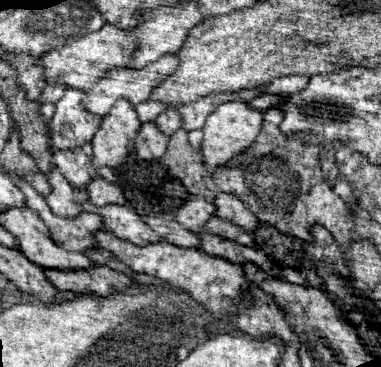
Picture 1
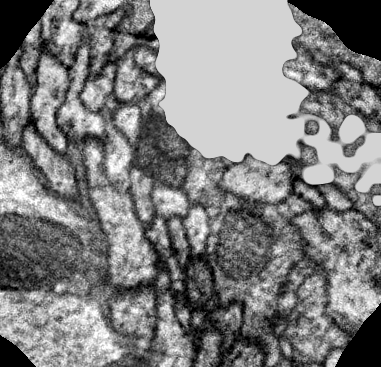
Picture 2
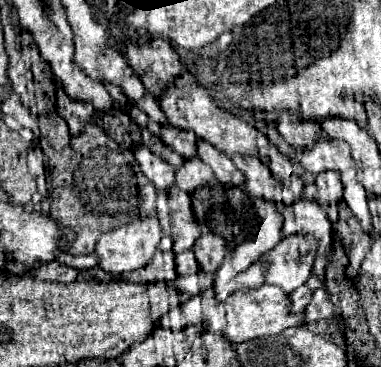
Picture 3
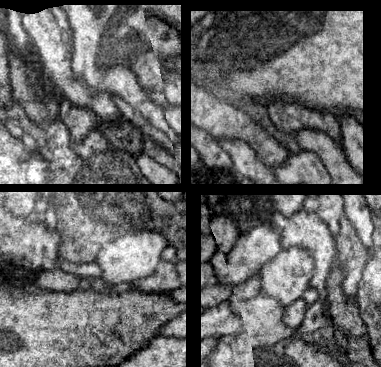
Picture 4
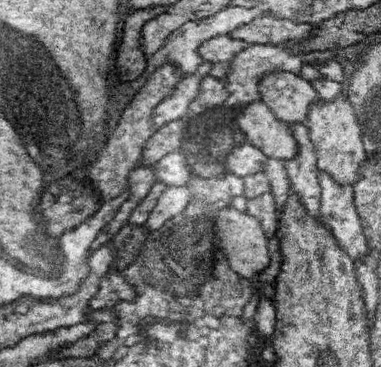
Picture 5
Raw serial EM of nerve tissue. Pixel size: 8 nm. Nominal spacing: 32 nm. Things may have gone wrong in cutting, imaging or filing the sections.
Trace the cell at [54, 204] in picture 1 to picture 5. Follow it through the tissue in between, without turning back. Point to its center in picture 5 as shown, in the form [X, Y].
[223, 48]

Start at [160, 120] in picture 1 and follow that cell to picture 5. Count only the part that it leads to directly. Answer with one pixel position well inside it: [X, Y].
[254, 185]

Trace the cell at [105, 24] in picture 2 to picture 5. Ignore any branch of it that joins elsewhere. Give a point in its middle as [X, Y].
[269, 29]

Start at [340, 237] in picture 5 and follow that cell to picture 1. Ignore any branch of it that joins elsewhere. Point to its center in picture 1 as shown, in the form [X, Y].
[163, 31]

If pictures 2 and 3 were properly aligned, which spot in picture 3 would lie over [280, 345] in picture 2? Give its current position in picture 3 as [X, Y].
[16, 121]

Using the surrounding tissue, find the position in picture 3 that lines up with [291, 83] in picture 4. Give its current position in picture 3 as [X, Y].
[306, 103]

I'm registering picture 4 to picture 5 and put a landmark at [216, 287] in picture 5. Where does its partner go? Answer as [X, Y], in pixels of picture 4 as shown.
[85, 231]

